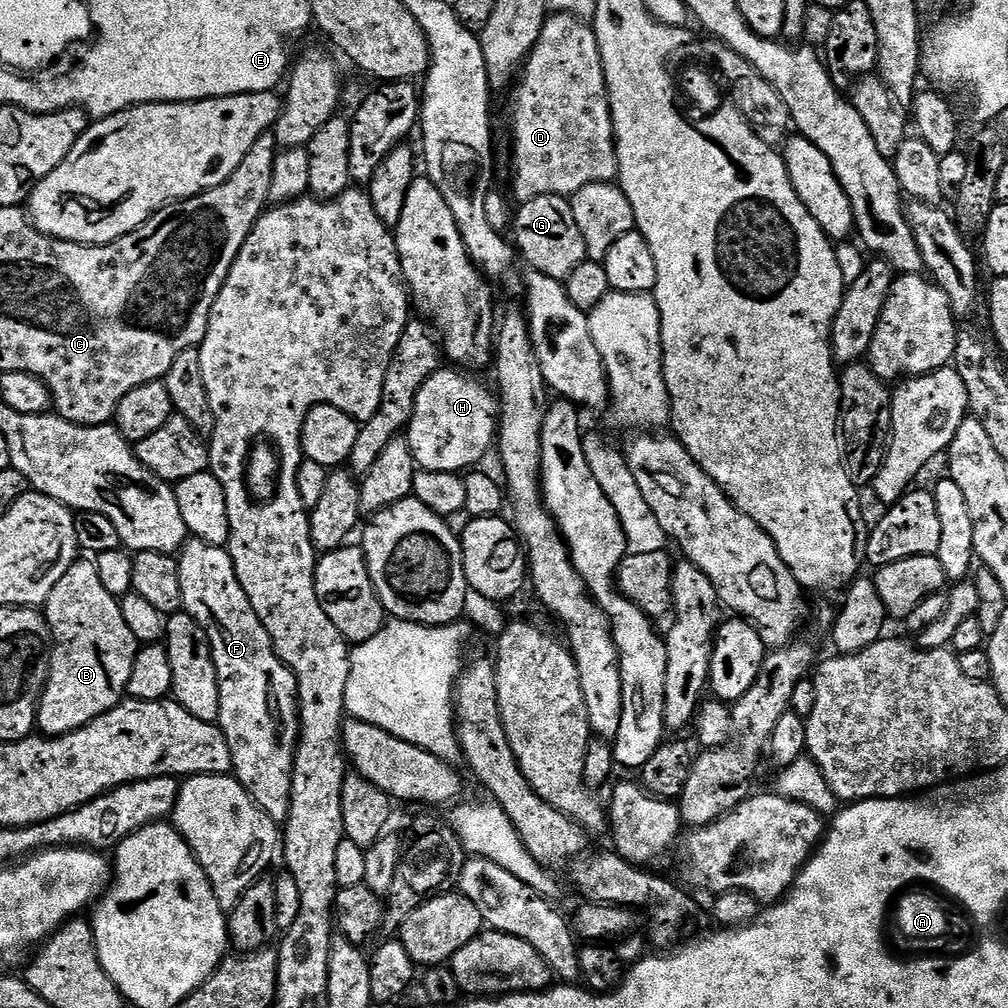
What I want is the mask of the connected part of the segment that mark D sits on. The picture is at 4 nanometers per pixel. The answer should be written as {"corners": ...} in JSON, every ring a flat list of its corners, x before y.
{"corners":[[556,12,549,15,548,21,542,26,542,34,534,46,534,50,524,61,515,81,516,93,512,96,512,192,517,196,517,201,523,202,530,198,542,198,542,194,567,196,571,198,582,186,591,184,606,184,617,179,620,171,618,154,616,153,616,134,612,121,611,100,608,97,608,83,604,73,602,54,598,46,596,29,591,23,585,22,581,17,571,16,569,12]]}

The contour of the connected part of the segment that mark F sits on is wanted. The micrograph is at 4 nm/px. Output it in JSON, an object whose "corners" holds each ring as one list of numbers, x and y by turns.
{"corners":[[192,538,179,553,178,563,184,595,183,611,199,620,212,647,212,657,220,683,218,723,232,751,234,775,264,813,277,822,287,821,292,806,292,767,300,738,300,702,296,676,273,650,270,634,262,626,260,616,254,610,246,590,242,590,238,582,234,562,227,547]]}

